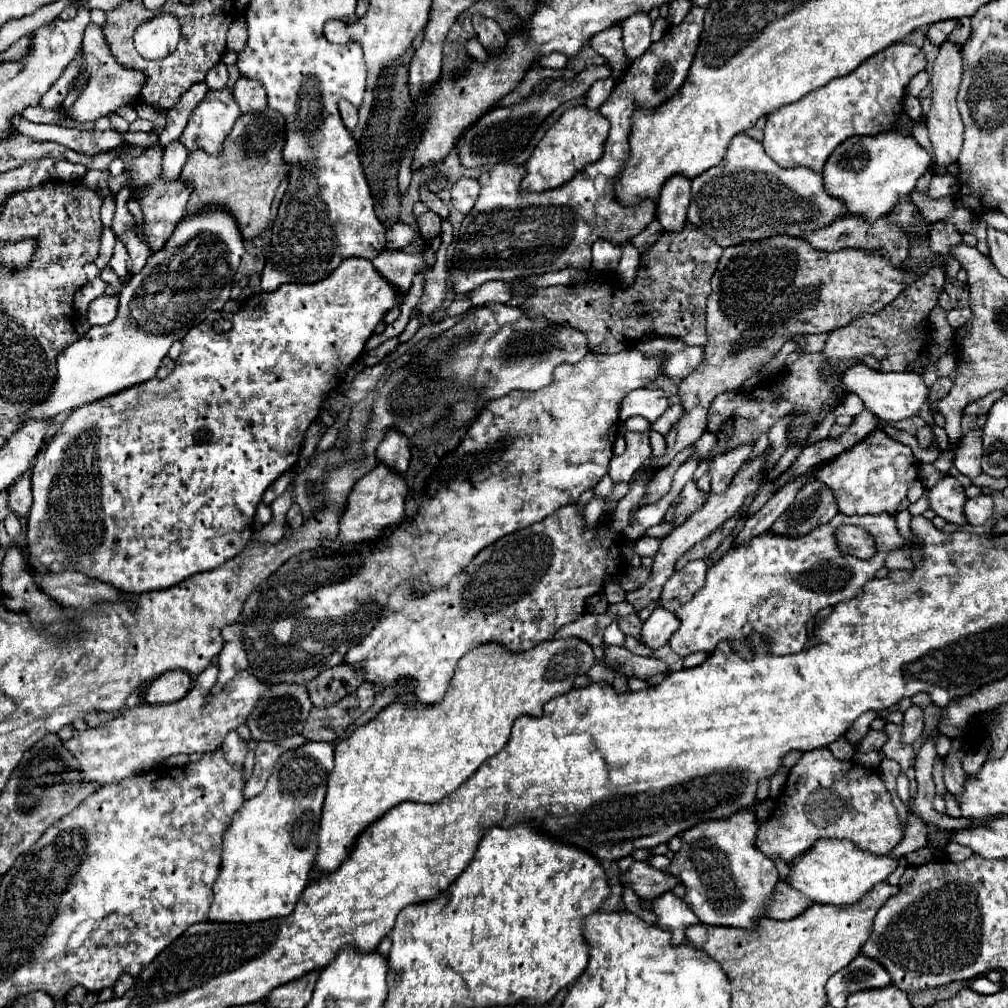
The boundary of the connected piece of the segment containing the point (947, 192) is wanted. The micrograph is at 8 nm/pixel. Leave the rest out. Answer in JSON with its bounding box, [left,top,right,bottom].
[928,174,958,198]

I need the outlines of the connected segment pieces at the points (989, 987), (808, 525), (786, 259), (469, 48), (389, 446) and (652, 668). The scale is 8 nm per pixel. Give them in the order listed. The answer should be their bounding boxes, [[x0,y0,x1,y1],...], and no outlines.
[[970,976,1004,994],[770,478,838,538],[666,234,916,460],[466,38,488,62],[376,430,410,472],[604,646,668,680]]

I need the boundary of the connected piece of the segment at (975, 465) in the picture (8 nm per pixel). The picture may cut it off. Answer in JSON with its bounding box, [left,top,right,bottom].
[954,416,986,478]

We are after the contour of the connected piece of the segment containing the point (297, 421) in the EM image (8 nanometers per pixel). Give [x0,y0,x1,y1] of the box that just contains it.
[26,258,400,594]

